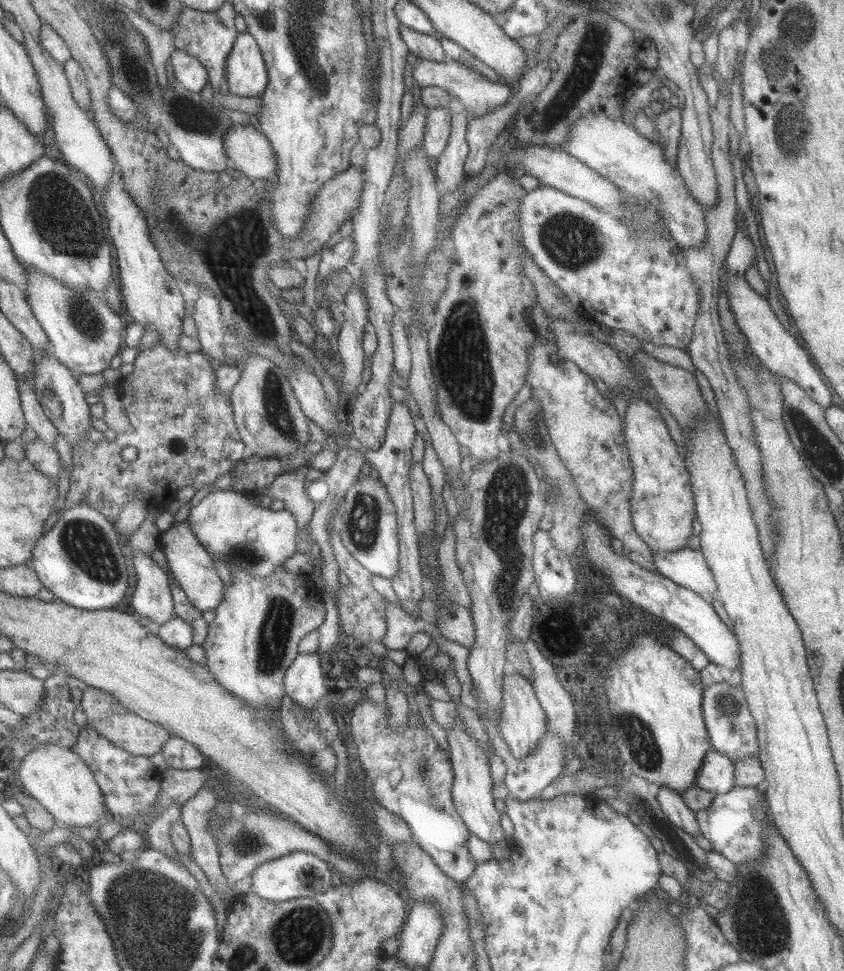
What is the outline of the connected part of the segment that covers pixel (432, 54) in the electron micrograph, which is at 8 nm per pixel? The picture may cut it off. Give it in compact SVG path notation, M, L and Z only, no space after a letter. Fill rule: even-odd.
M402 25L402 38L405 40L409 51L414 53L418 58L434 60L435 62L450 60L445 55L443 46L441 46L441 35L423 34L422 32Z

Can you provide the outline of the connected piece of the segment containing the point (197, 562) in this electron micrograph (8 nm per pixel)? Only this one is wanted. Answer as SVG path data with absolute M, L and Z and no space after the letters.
M185 520L169 531L162 533L160 542L162 550L169 564L169 572L173 573L187 593L190 601L200 610L216 610L224 602L226 593L225 584L217 574L215 562L204 544L197 538L191 529L191 521Z

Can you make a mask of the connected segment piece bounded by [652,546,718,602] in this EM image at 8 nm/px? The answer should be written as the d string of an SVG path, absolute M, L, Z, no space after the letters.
M685 546L673 552L657 550L652 555L659 574L692 590L702 600L716 600L717 585L700 550Z

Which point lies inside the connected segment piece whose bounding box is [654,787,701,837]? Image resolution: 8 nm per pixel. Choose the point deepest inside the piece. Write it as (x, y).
(672, 805)

